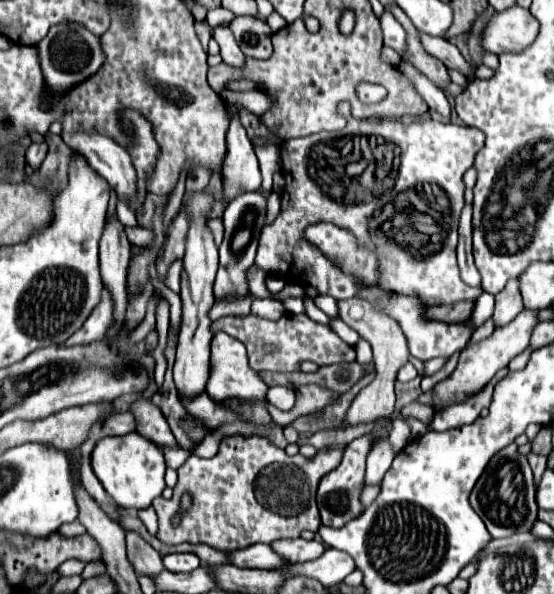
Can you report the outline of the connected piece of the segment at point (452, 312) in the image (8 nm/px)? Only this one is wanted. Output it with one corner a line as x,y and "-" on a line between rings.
457,301
455,305
435,305
425,311
427,319
445,321
445,323
461,323
467,321
473,313
475,301

